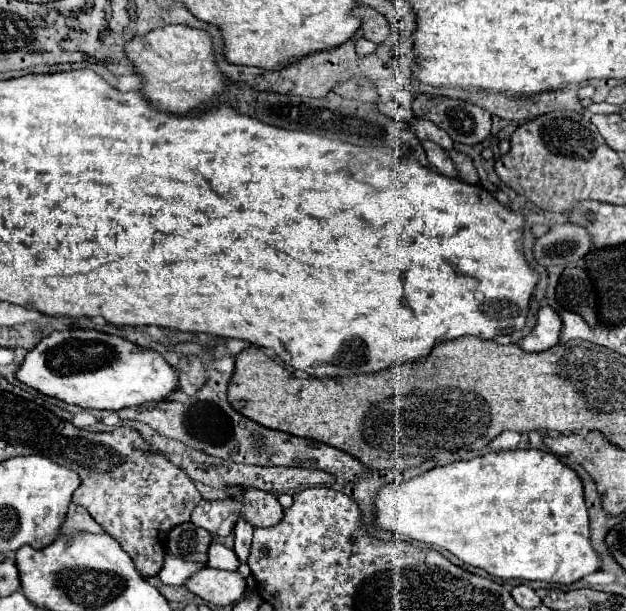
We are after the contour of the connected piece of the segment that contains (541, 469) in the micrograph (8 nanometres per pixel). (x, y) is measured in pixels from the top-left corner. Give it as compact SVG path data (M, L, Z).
M543 450L489 452L489 454L473 458L473 460L459 460L459 462L451 462L451 464L445 464L445 466L435 466L435 468L427 470L425 474L419 474L419 476L411 478L409 482L385 484L375 494L373 504L375 504L377 528L389 530L389 532L395 532L395 534L401 534L401 536L407 536L411 540L423 542L423 544L433 546L433 548L445 548L447 552L457 556L463 564L481 568L481 570L485 570L487 574L491 574L495 578L503 578L503 580L507 580L507 578L523 578L523 580L539 580L539 582L555 582L555 584L575 584L579 578L599 570L599 558L597 558L595 550L589 544L589 516L587 516L585 500L583 500L581 480L577 478L577 474L569 466L559 462L551 452L543 452Z

